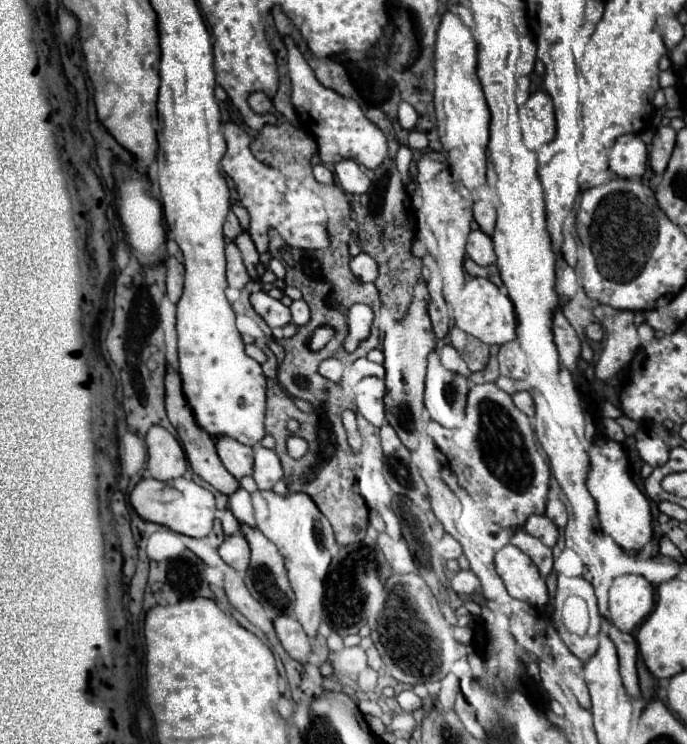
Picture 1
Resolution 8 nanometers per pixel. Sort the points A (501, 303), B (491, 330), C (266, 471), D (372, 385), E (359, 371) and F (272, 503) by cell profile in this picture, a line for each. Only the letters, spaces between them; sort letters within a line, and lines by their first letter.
A B
C
D
E
F

